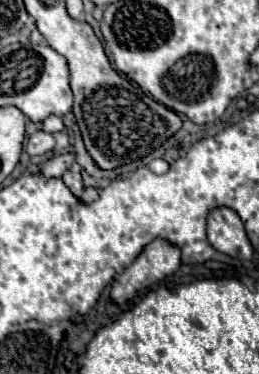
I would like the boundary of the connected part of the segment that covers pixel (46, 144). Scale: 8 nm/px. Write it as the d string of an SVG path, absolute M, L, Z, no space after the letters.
M43 131L33 133L33 135L27 139L27 143L25 143L25 151L29 153L29 157L45 155L45 153L53 151L53 147L55 147L55 139L53 139L53 135L43 133Z

